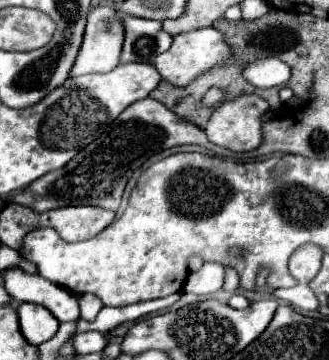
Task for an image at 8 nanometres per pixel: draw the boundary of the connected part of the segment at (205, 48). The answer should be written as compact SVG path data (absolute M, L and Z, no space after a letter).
M205 27L205 29L197 29L197 31L189 31L189 33L173 37L173 45L169 47L169 51L161 53L153 65L167 83L171 83L175 87L185 87L193 79L207 73L209 69L223 65L231 57L231 53L233 53L233 49L231 49L231 45L227 45L223 41L223 33L213 27Z

